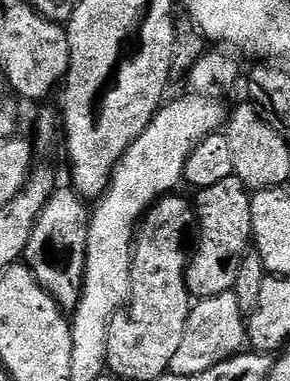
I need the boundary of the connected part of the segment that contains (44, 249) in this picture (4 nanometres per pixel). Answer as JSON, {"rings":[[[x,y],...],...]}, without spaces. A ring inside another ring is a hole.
{"rings":[[[61,187],[38,216],[34,234],[30,234],[30,242],[22,257],[42,290],[46,290],[46,294],[50,294],[50,298],[54,298],[56,305],[66,314],[75,313],[84,297],[89,219],[89,205],[71,187]]]}

